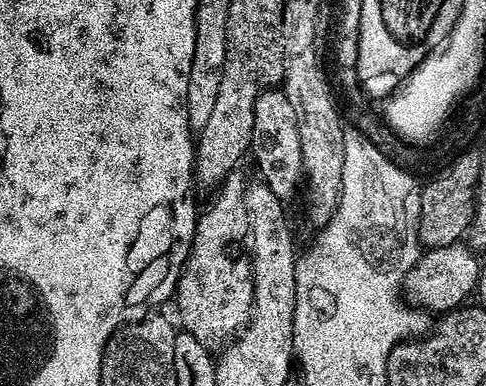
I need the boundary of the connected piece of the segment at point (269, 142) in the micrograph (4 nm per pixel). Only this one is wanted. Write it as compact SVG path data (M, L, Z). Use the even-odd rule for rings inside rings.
M278 88L266 89L259 94L253 107L253 139L251 140L250 152L255 153L255 165L259 168L262 180L272 189L280 199L288 199L295 193L295 188L300 188L304 180L303 155L301 153L301 135L297 127L297 115L293 111L293 103Z

